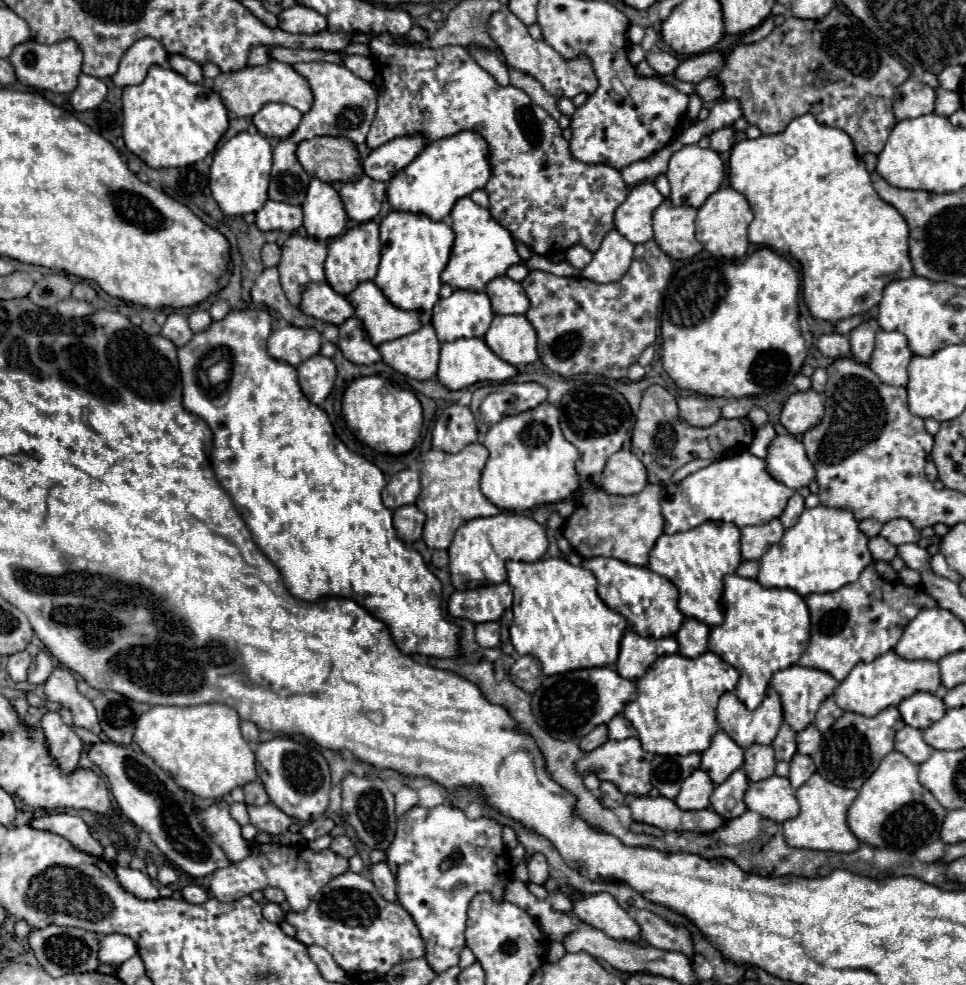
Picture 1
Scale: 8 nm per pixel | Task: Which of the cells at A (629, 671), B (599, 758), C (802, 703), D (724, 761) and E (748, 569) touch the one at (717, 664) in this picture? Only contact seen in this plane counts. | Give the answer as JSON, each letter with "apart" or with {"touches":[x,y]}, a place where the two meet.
{"A":{"touches":[653,662]},"B":{"touches":[643,748]},"C":"apart","D":{"touches":[711,741]},"E":"apart"}

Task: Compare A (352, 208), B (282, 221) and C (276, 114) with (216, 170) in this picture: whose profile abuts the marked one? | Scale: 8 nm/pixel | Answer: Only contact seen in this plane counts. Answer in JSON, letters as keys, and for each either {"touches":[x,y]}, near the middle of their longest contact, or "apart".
{"A":"apart","B":{"touches":[261,206]},"C":{"touches":[263,134]}}

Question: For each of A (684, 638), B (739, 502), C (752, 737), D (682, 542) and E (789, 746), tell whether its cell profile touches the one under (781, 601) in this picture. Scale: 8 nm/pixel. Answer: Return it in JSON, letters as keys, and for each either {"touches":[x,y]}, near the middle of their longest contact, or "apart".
{"A":{"touches":[708,638]},"B":"apart","C":{"touches":[746,705]},"D":{"touches":[720,600]},"E":"apart"}

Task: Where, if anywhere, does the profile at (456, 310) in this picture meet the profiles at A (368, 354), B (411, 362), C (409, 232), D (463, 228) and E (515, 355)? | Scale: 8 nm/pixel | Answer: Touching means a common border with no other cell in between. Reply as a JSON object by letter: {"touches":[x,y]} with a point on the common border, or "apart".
{"A":"apart","B":{"touches":[435,333]},"C":{"touches":[434,305]},"D":{"touches":[468,290]},"E":{"touches":[489,326]}}

